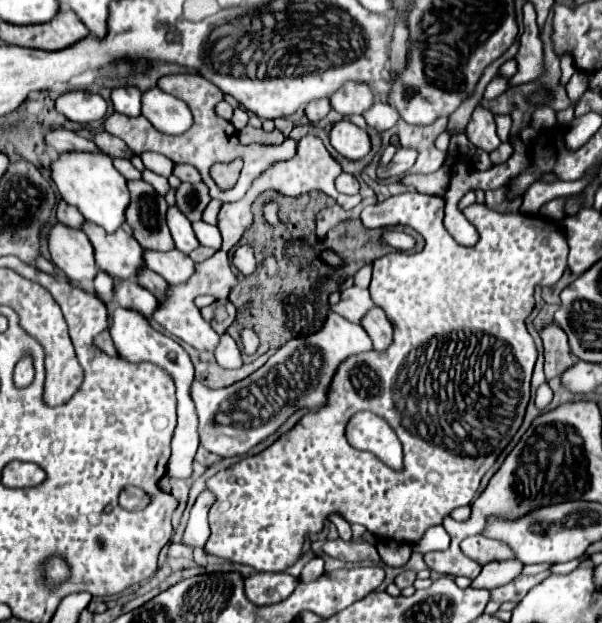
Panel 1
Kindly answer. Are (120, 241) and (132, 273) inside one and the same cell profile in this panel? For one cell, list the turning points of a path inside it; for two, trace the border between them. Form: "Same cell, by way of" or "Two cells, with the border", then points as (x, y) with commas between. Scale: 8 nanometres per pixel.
Same cell, by way of (132, 271)

